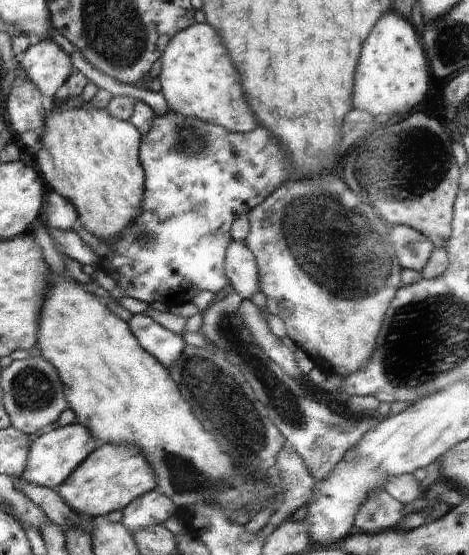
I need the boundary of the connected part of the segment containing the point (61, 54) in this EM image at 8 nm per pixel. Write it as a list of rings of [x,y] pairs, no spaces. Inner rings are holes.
[[[51,39],[38,41],[18,60],[24,77],[45,97],[60,95],[73,71],[70,55]]]

